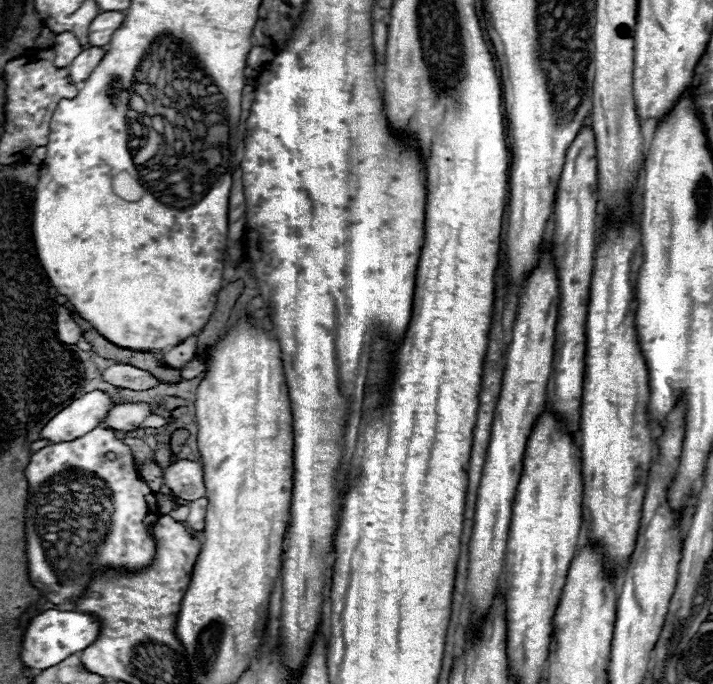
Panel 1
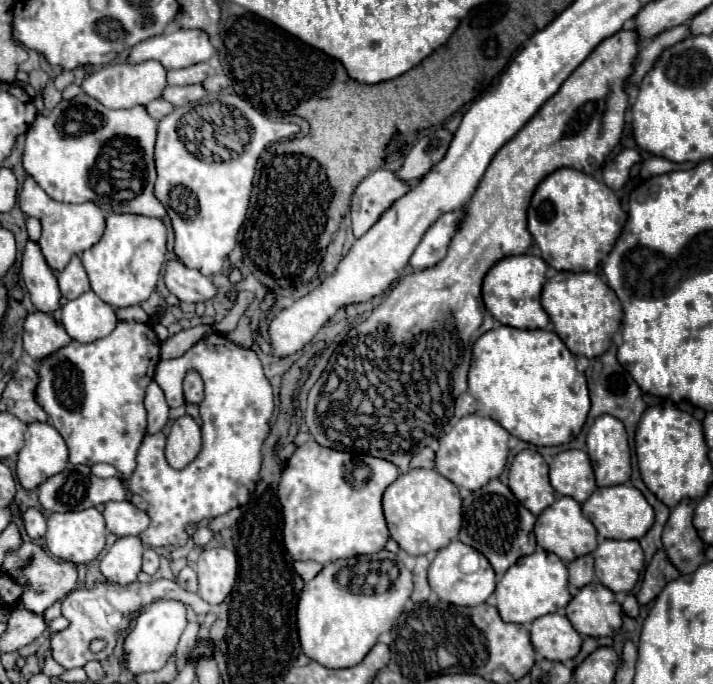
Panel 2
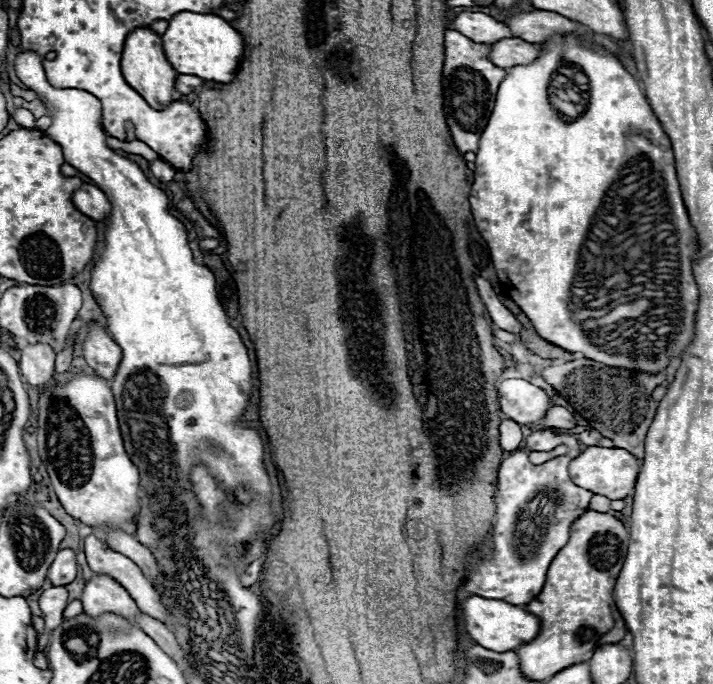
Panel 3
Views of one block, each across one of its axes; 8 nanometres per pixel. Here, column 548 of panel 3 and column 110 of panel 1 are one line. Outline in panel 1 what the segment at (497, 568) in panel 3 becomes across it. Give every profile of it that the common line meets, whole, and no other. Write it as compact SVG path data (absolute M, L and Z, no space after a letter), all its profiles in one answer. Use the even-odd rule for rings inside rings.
M96 426L94 430L90 430L88 434L70 440L70 442L60 442L60 444L50 444L42 450L38 450L36 454L32 454L30 464L24 470L26 480L28 480L28 500L26 500L26 558L28 558L28 576L30 582L54 604L62 604L62 602L72 602L80 596L80 592L84 590L86 582L90 580L92 572L102 568L102 566L122 566L128 570L140 570L142 566L146 566L146 562L150 562L150 558L154 558L154 538L150 538L148 528L156 522L158 514L158 506L156 506L156 496L154 492L146 486L146 482L140 478L140 474L136 472L134 460L132 460L132 450L130 446L126 446L120 438L116 438L116 434L110 428L104 426ZM106 452L114 452L116 460L108 460Z

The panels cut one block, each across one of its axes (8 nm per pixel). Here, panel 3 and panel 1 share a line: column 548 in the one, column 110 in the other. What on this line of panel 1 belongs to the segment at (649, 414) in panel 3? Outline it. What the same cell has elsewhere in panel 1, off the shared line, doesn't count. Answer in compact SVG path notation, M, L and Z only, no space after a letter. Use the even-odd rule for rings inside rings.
M114 364L106 368L102 372L102 380L116 388L128 388L128 390L150 390L160 384L150 372L130 364Z

